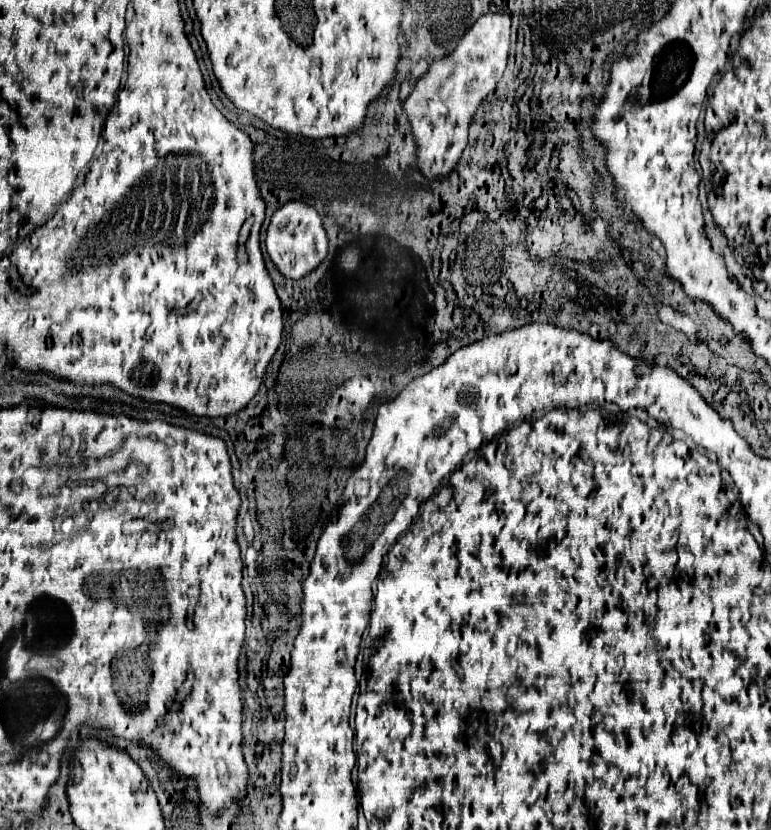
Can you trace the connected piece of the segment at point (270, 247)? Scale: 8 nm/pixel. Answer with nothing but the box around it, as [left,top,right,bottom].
[265,200,329,280]

